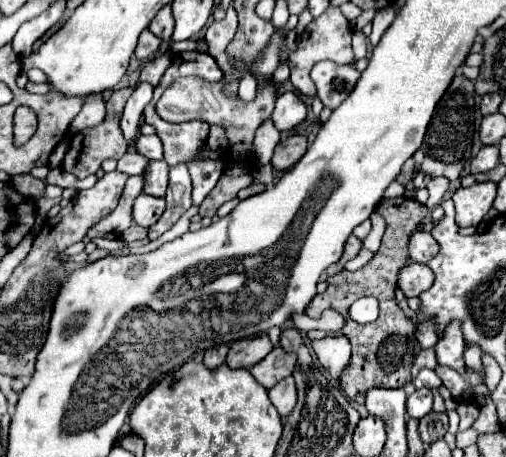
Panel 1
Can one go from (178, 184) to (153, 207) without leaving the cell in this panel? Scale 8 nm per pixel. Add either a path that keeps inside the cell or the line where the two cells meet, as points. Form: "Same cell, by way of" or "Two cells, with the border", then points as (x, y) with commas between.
Two cells, with the border (148, 229), (165, 212), (166, 200), (164, 198)

